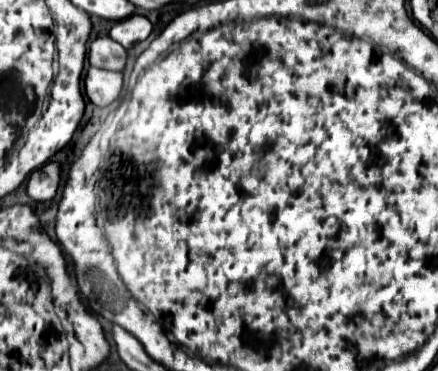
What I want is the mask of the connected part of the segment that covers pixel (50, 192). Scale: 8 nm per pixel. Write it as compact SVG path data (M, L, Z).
M48 162L42 168L32 172L26 192L32 200L44 202L44 200L52 200L56 196L58 186L60 186L60 164Z

